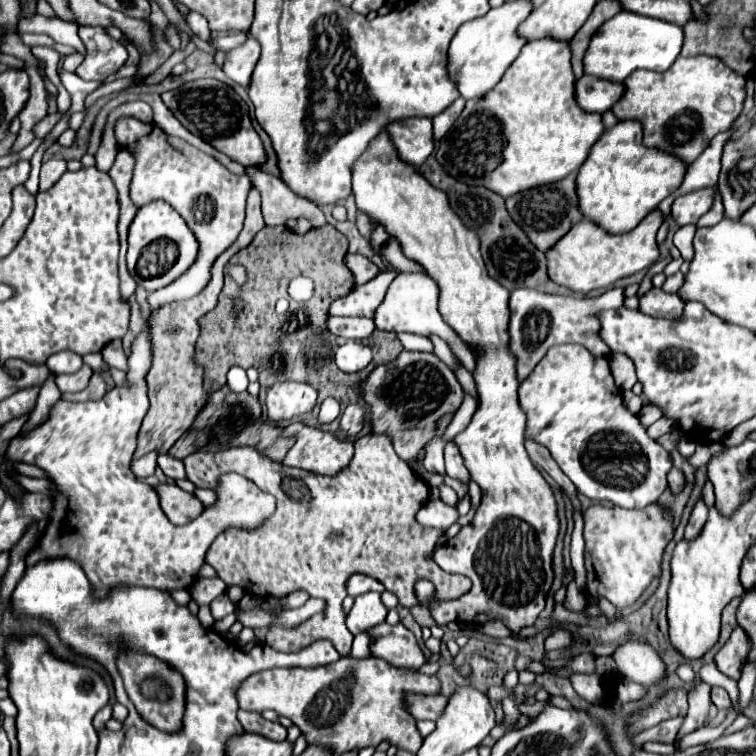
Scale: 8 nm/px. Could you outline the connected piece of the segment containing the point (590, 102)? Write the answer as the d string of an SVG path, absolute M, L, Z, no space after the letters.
M586 74L576 82L576 100L584 110L602 114L622 98L624 90L626 88L622 82L612 82Z

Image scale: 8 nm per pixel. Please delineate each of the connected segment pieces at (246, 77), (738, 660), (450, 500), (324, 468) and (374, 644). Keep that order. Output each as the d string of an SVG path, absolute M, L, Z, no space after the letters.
M246 32L246 42L242 46L226 52L222 70L230 80L234 80L242 86L248 86L258 58L260 58L260 44L250 32Z
M736 628L730 636L730 640L726 642L726 646L718 652L716 656L716 666L722 674L726 674L728 678L732 680L740 680L740 672L742 672L742 666L748 658L752 650L752 642L748 638L748 634L742 630L742 628Z
M442 483L439 486L440 489L440 499L449 506L456 507L456 504L458 502L458 497L455 493L455 491L447 486L445 483Z
M290 424L284 428L284 434L292 434L296 438L296 444L284 458L286 466L334 476L334 472L342 470L352 460L354 444L338 440L330 432L304 424Z
M384 622L378 624L378 628L370 628L368 634L372 636L370 654L376 658L404 668L420 668L426 662L414 634L404 624L390 626Z

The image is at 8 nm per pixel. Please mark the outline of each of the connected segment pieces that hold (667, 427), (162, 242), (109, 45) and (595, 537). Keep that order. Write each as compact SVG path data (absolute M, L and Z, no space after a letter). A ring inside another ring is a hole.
M660 418L660 420L656 420L650 428L648 428L648 436L650 438L660 438L662 434L666 434L666 432L670 432L674 428L674 422L670 420L670 418Z
M150 202L138 210L128 234L126 262L130 274L140 286L144 286L148 292L156 292L158 288L172 284L194 264L196 256L198 240L194 232L186 226L184 218L178 212L174 212L174 208L168 202Z
M78 24L78 36L86 44L86 58L76 68L82 80L106 80L120 66L124 66L128 52L126 46L106 34L102 26Z
M594 504L584 512L584 590L594 598L610 600L618 610L632 606L662 572L662 556L674 536L672 512L660 504L644 510L624 510L618 506Z

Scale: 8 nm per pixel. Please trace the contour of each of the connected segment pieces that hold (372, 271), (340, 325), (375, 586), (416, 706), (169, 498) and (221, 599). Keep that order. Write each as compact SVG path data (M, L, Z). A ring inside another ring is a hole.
M346 254L344 262L346 262L348 270L350 270L352 276L354 276L354 286L366 284L368 280L376 278L378 272L380 272L380 268L378 268L374 262L370 262L368 258L364 258L362 254Z
M328 318L326 328L340 338L352 338L352 340L364 340L374 332L374 320L370 318Z
M352 574L348 578L348 594L350 596L358 596L358 594L364 594L364 592L384 592L384 584L378 582L376 578L370 578L366 574Z
M408 696L406 704L410 708L410 714L416 716L416 720L432 720L436 722L446 704L448 704L448 696Z
M160 484L156 486L156 494L160 498L160 506L164 514L176 526L182 526L188 520L198 518L202 514L204 504L194 494L184 492L176 484Z
M222 594L222 596L218 596L216 600L212 600L210 610L212 610L212 616L214 616L216 620L222 620L224 616L228 616L228 614L234 612L234 602L232 602L226 594Z

